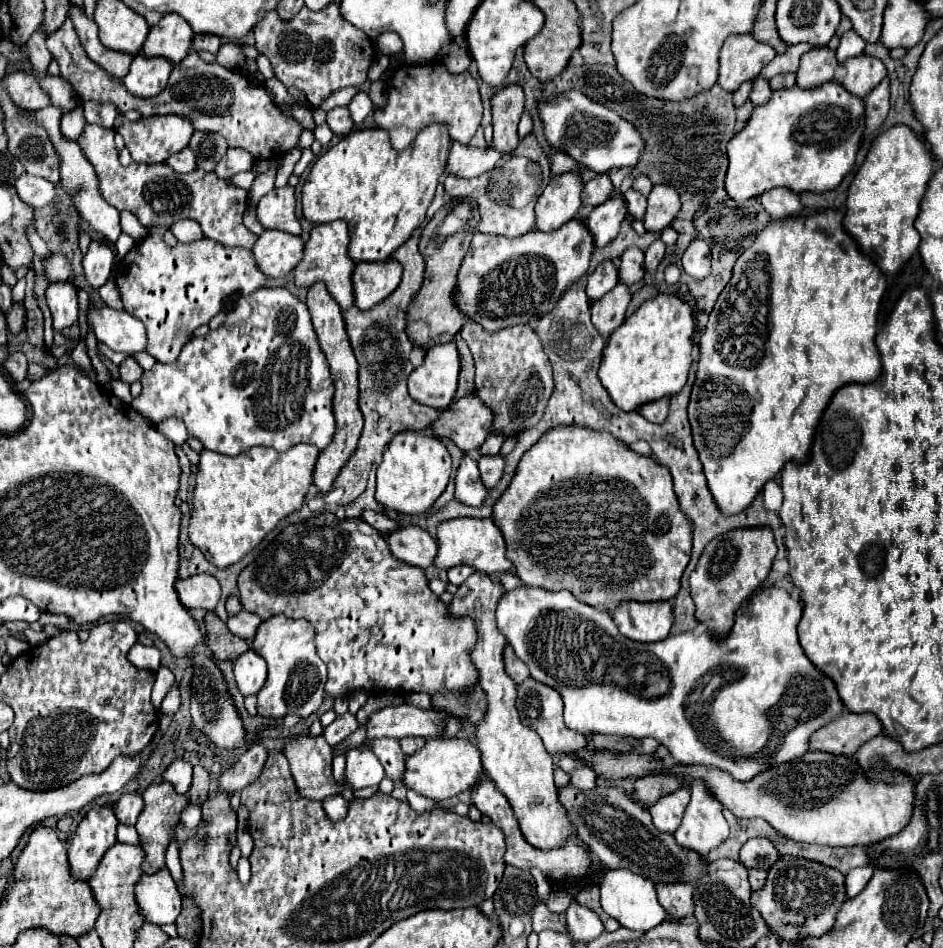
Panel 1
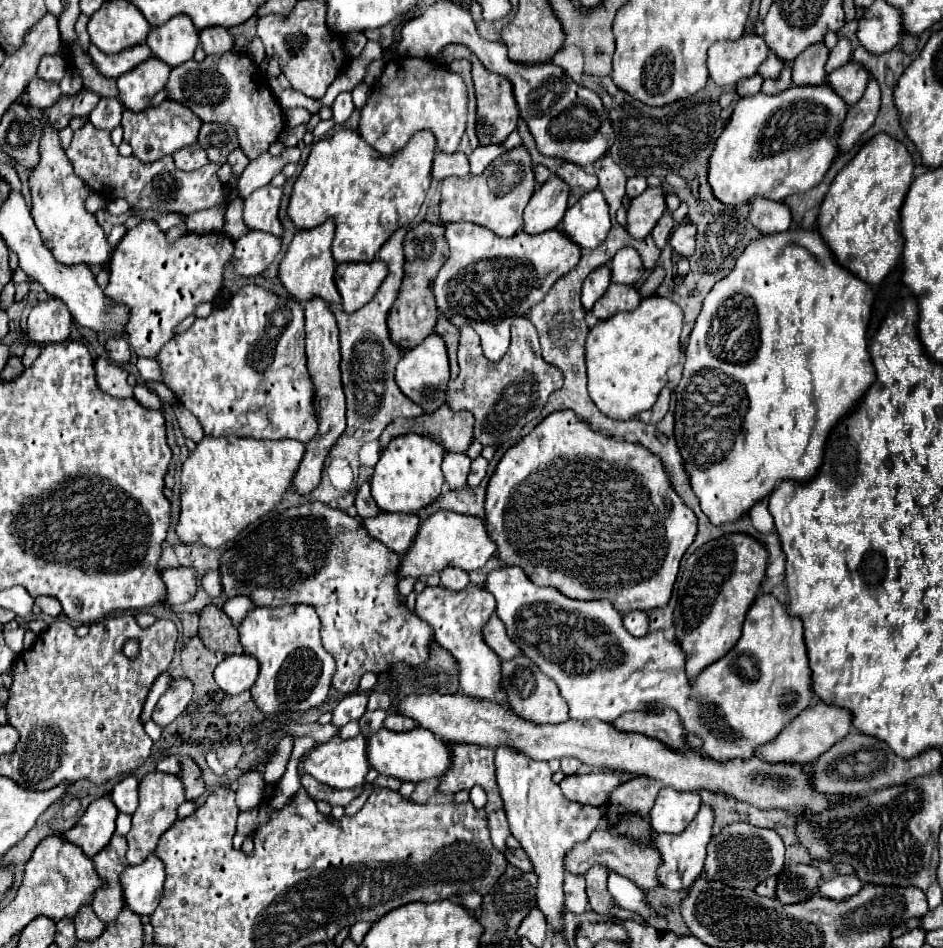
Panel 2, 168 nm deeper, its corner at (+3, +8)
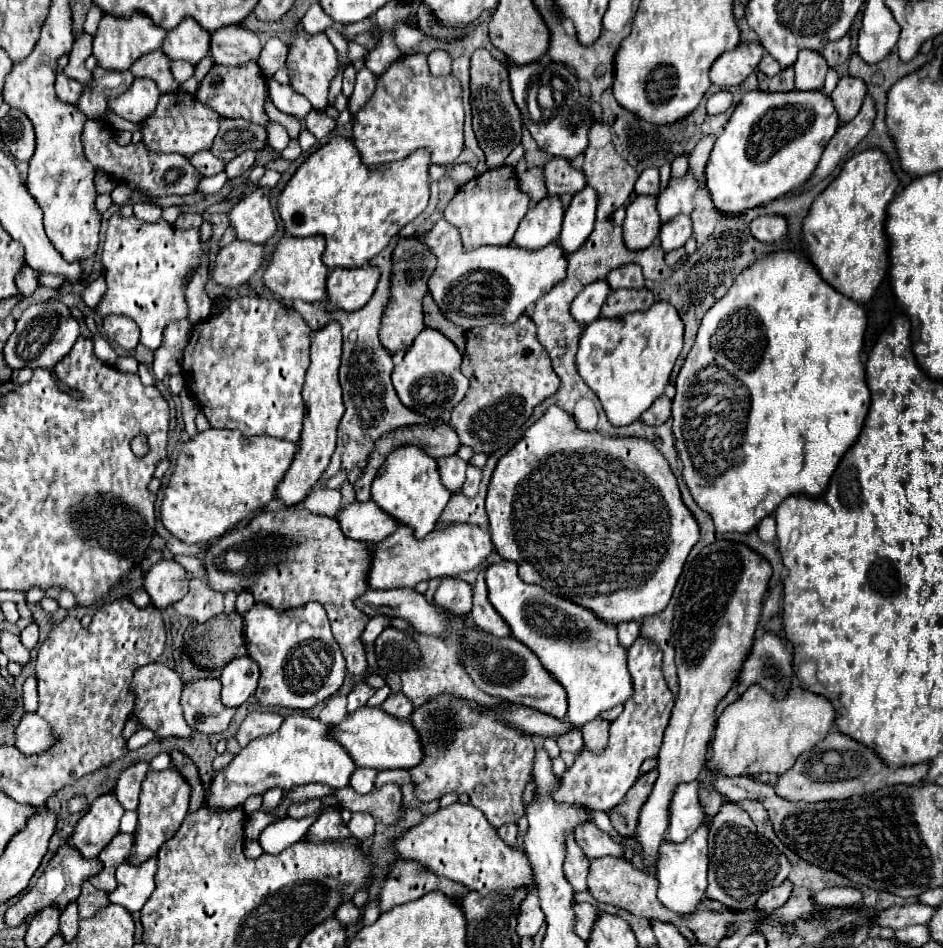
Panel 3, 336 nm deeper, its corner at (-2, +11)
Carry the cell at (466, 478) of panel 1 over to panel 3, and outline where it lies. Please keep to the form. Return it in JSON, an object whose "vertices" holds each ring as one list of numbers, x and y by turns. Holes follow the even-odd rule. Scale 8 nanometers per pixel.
{"vertices":[[443,456,437,462,439,462,439,474,441,474,443,486,449,488,451,492,461,490,463,482,465,482,467,462,461,460,459,456]]}

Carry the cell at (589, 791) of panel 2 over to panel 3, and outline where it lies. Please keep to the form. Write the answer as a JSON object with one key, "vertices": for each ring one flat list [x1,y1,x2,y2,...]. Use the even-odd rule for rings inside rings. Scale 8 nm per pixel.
{"vertices":[[639,638,629,648,629,668,631,668,631,678,635,684,635,696,627,700,623,714,611,724,609,744,605,752,595,756,583,748,575,764,561,776,561,788,553,792,555,800,579,802,579,804,591,806,593,810,611,812,615,806,623,802,627,790,637,780,639,766,647,758,657,758,661,742,663,742,663,732,667,728,667,722,675,704,675,698,671,690,667,688,661,674,661,658,663,658,661,650,655,648,645,638]]}

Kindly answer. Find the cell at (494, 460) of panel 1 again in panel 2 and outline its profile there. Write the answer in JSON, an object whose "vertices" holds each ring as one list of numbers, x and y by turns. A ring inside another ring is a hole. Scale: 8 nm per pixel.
{"vertices":[[476,457,470,465,470,475,468,475,468,487,478,487,480,481,484,479,486,475,486,467,488,467,488,461,484,457]]}

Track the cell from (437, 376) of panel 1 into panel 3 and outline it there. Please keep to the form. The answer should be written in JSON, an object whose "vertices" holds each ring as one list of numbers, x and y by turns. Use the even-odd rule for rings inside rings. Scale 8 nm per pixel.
{"vertices":[[425,328,411,348,405,352,405,358,399,366,393,370,393,386,399,394,399,400,419,412,425,414,431,420,447,420,451,414,451,408,463,400,467,394,467,378,461,374,461,354,455,348,455,344,445,338,441,332,433,328]]}

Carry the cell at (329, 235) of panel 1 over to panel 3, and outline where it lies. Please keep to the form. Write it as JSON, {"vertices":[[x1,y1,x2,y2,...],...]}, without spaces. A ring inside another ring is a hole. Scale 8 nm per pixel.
{"vertices":[[285,234,281,242,277,244,273,258,263,274,265,286,279,294,285,300,305,300,305,302,321,302,327,300,327,266,323,264,321,256,325,252,325,240,323,236,309,236,309,238,297,238]]}

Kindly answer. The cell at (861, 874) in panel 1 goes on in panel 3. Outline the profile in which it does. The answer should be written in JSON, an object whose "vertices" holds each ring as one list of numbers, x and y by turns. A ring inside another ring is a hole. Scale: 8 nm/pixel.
{"vertices":[[833,886,825,888,819,892,813,892,813,900,819,902,823,908,833,908,833,906,853,906,861,902,861,890,851,888,851,886]]}

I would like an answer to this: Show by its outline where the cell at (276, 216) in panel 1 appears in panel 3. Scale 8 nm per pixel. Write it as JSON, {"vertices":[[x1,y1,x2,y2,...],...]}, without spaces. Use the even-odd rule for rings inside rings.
{"vertices":[[259,186,243,196,229,212,229,222,235,228,239,240,267,242,277,230,271,210,271,188]]}

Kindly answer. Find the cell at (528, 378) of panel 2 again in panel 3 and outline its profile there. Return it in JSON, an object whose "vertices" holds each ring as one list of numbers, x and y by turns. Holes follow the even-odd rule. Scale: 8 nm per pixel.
{"vertices":[[527,314,519,316,515,324,473,328,465,334,465,342,463,364,467,364,467,368,461,368,461,372,469,378,469,392,459,406,453,408,449,424,457,430,461,444,471,446,475,452,491,454,523,436,525,422,533,414,533,408,553,396,561,380,551,366,547,350,539,344,537,328]]}

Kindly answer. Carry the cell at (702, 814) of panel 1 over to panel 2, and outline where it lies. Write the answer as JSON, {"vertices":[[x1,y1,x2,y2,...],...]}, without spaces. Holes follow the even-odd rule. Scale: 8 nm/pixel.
{"vertices":[[702,805,700,813,694,817,694,821,680,833,680,835,656,835,656,849,660,851,662,863,658,867,658,881,662,887,670,891,688,891,692,883,698,879,704,867,706,859,706,845,712,837,712,823,714,813,708,805]]}

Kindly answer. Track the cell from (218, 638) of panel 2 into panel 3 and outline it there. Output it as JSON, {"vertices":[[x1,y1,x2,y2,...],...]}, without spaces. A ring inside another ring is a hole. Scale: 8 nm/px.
{"vertices":[[237,612,217,614,207,622,193,622,185,630,189,656,207,668,223,668,233,658,247,656,243,640,243,616]]}

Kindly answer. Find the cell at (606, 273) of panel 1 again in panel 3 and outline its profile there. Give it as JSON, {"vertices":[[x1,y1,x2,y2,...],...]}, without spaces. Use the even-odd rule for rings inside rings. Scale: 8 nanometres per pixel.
{"vertices":[[595,280,591,282,587,288,583,288,583,292,579,292,579,296,573,300,571,304,571,314,579,324,591,324,593,320,599,318,601,314,601,306,605,302,605,298,609,296,611,288,605,280]]}

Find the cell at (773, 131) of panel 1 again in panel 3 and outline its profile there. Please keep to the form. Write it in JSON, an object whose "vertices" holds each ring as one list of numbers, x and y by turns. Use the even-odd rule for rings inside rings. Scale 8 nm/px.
{"vertices":[[751,90,745,92,741,102,735,106,733,116,725,124,723,134,715,140,713,152,709,156,705,176,707,176,707,188,711,192,713,204,719,212,729,214,743,214,749,208,761,206,765,202,771,202,779,196,785,196,789,192,799,190,815,172,823,148,839,128,839,114,833,106,833,100,821,92,761,92]]}

